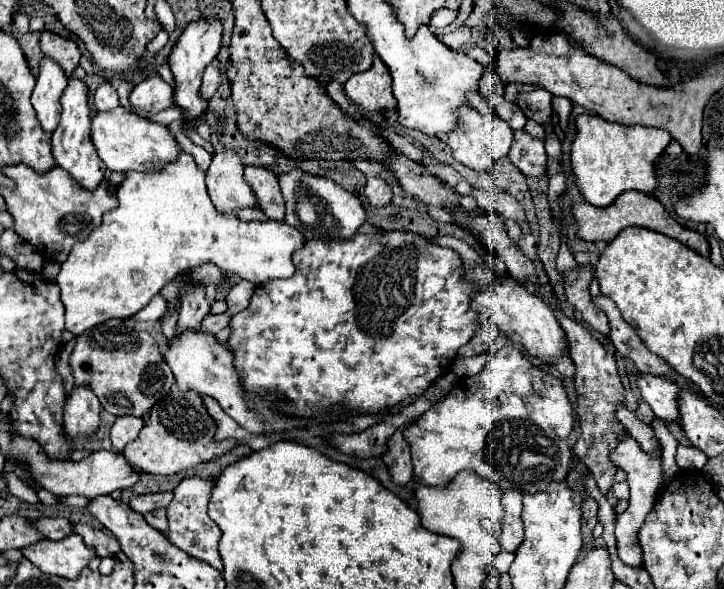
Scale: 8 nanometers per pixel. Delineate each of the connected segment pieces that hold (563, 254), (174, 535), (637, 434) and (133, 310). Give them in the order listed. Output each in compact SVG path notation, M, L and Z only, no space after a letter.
M561 236L561 250L559 250L559 258L557 258L557 270L559 270L559 274L563 274L563 270L567 270L569 266L571 266L571 268L575 266L573 252L569 250L565 236Z
M193 476L193 478L185 478L173 490L175 496L173 496L171 504L167 506L167 520L169 520L167 540L171 540L177 548L181 548L183 552L187 552L195 560L203 560L211 568L223 570L223 562L221 562L221 556L217 552L217 544L219 544L219 538L221 538L221 530L207 516L207 504L209 504L209 498L211 498L213 484L215 484L215 480L211 480L211 478Z
M625 406L617 412L617 418L627 426L629 434L639 442L641 450L649 450L649 454L661 454L661 442L655 436L653 428L645 422L641 422L633 412L629 412Z
M183 152L179 160L163 166L163 170L151 170L147 174L125 172L123 182L117 186L117 200L119 206L103 216L101 226L95 228L87 240L77 242L71 248L71 254L65 264L61 264L61 272L57 276L61 300L65 304L65 328L75 336L109 318L127 318L137 314L181 270L195 268L205 262L253 284L263 284L273 278L289 278L293 272L291 256L305 244L303 234L285 222L243 222L237 214L219 214L207 196L205 172L187 152Z

